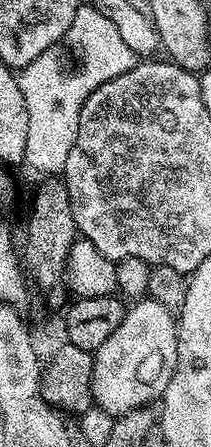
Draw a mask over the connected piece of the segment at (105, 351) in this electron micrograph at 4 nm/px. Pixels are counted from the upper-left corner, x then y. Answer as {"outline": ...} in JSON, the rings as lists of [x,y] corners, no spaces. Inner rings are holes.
{"outline":[[[135,300],[127,308],[120,327],[116,327],[116,331],[112,331],[112,335],[108,335],[108,339],[104,339],[104,343],[100,343],[100,347],[93,350],[93,354],[92,395],[97,408],[108,411],[111,417],[115,418],[122,417],[128,411],[153,406],[164,395],[168,383],[172,383],[172,375],[176,371],[178,327],[175,314],[155,301]]]}

